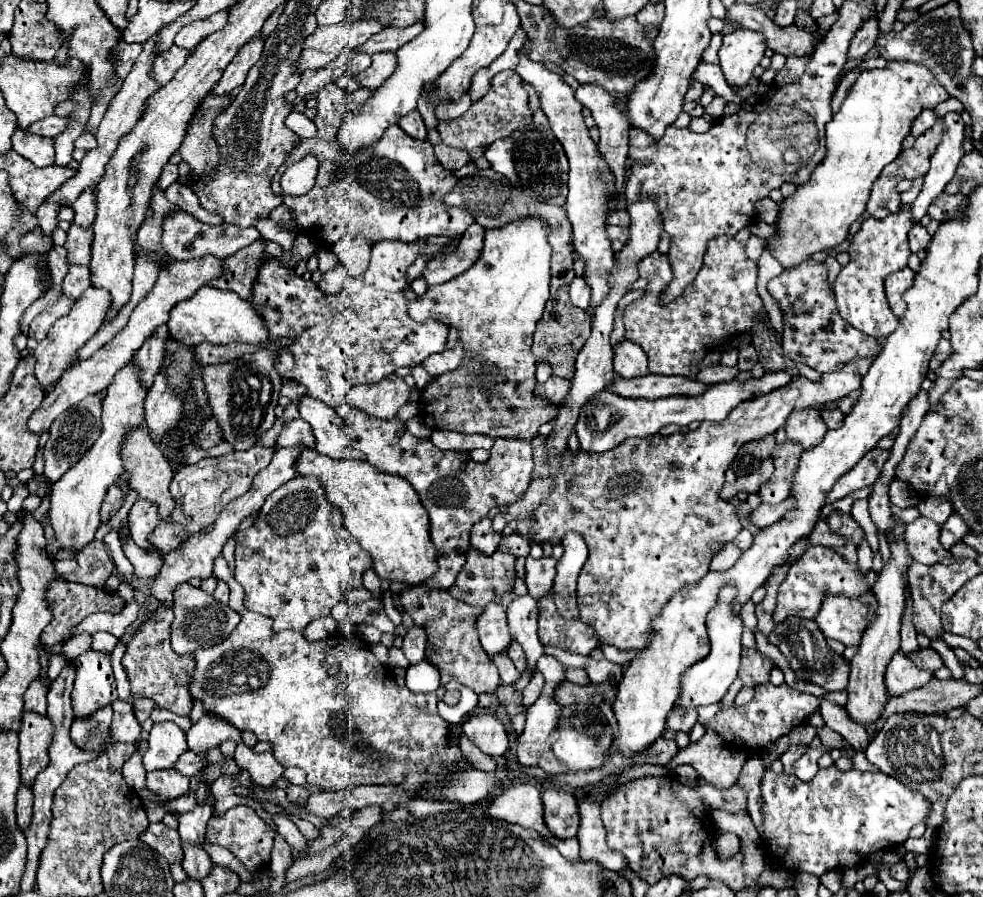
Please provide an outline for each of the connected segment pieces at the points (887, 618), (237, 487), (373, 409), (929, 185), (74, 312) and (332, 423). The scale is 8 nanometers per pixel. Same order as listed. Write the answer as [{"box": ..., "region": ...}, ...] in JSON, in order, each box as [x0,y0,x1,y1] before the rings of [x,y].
[{"box":[845,519,911,727],"region":[[[895,519],[895,529],[893,533],[897,535],[897,541],[889,545],[891,549],[891,559],[887,563],[887,567],[883,567],[883,571],[879,573],[873,593],[879,601],[877,607],[877,619],[871,623],[871,627],[867,627],[859,651],[851,661],[851,677],[849,677],[849,685],[847,685],[847,703],[845,703],[845,711],[849,713],[849,717],[855,723],[861,723],[863,727],[869,727],[871,723],[875,723],[881,713],[883,707],[889,699],[887,689],[885,689],[885,669],[889,665],[889,661],[893,659],[893,655],[899,651],[899,629],[901,629],[901,617],[903,617],[903,609],[905,609],[905,569],[911,563],[911,557],[907,555],[907,549],[903,547],[903,525]]]},{"box":[151,447,273,557],"region":[[[251,447],[249,451],[237,451],[237,453],[227,453],[221,457],[213,457],[213,459],[201,459],[195,465],[187,465],[181,471],[175,473],[173,483],[171,483],[171,493],[175,499],[175,511],[171,515],[173,523],[159,523],[159,527],[153,531],[151,541],[155,543],[155,547],[159,547],[159,551],[163,553],[161,557],[165,557],[171,549],[177,549],[181,545],[181,541],[175,537],[175,533],[179,529],[189,531],[191,535],[201,531],[203,527],[211,525],[215,521],[215,515],[219,515],[219,511],[235,497],[243,495],[249,487],[253,477],[269,465],[269,461],[273,459],[273,449],[271,447]]]},{"box":[347,373,409,419],"region":[[[395,373],[387,375],[375,385],[359,385],[353,387],[347,395],[347,401],[365,411],[367,415],[375,415],[379,419],[393,419],[397,411],[407,403],[409,387]]]},{"box":[913,113,965,223],"region":[[[947,113],[943,117],[943,127],[945,127],[945,133],[931,157],[931,169],[925,175],[923,191],[919,193],[919,197],[913,203],[913,217],[917,223],[927,213],[927,207],[931,205],[933,197],[943,193],[945,185],[953,179],[957,163],[965,155],[965,151],[961,149],[963,133],[965,133],[965,125],[963,125],[961,115]]]},{"box":[33,287,111,387],"region":[[[89,287],[81,293],[81,297],[73,303],[71,311],[63,317],[59,317],[53,327],[49,329],[47,337],[43,341],[39,341],[37,349],[33,351],[35,357],[35,379],[39,381],[41,387],[47,387],[55,381],[59,381],[59,377],[75,363],[75,353],[99,331],[99,327],[105,323],[105,317],[111,309],[111,295],[105,289],[97,289],[97,287]]]},{"box":[299,395,365,461],"region":[[[309,395],[301,397],[299,403],[301,417],[311,425],[315,435],[315,451],[321,455],[329,455],[333,459],[353,459],[365,461],[361,451],[353,451],[343,427],[343,419],[337,415],[335,409],[311,399]]]}]

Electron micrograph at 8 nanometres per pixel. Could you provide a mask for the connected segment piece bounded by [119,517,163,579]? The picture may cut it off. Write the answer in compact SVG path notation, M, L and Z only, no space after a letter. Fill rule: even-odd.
M129 517L123 519L121 527L119 527L119 539L121 539L121 547L123 547L123 553L125 557L131 561L131 565L135 567L135 575L141 577L141 579L153 579L155 577L155 571L161 567L163 559L157 559L153 557L151 553L139 549L133 541L131 541L131 535L125 533L125 529L129 531ZM125 533L125 537L123 537Z

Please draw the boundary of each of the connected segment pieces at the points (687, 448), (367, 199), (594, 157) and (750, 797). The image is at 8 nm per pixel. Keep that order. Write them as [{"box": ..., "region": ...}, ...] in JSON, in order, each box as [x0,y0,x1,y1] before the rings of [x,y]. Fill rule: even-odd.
[{"box":[517,359,871,651],"region":[[[855,359],[855,363],[849,363],[845,369],[837,371],[837,373],[825,373],[819,383],[813,383],[813,381],[809,381],[809,379],[805,379],[805,377],[797,377],[797,379],[795,379],[793,383],[789,383],[787,387],[781,387],[781,389],[775,389],[775,391],[767,393],[767,395],[759,395],[759,397],[755,397],[755,399],[743,401],[743,403],[737,405],[737,407],[727,415],[727,419],[723,419],[721,423],[701,423],[695,431],[687,431],[687,433],[681,433],[681,431],[679,431],[679,433],[673,433],[673,435],[667,435],[667,437],[663,437],[663,435],[651,435],[651,437],[647,437],[647,439],[627,439],[627,443],[621,443],[619,447],[615,447],[615,449],[611,449],[611,451],[605,451],[605,453],[587,453],[587,451],[577,451],[577,453],[573,453],[573,451],[567,447],[565,453],[561,455],[561,465],[559,465],[555,471],[551,471],[551,467],[547,465],[547,435],[535,435],[535,439],[531,441],[533,461],[535,461],[535,469],[533,469],[531,481],[537,479],[537,477],[549,477],[549,475],[553,475],[555,485],[553,485],[551,493],[549,493],[549,495],[541,501],[541,505],[535,509],[535,513],[531,515],[531,519],[527,517],[527,519],[519,519],[519,521],[517,521],[517,531],[519,531],[523,537],[527,537],[529,541],[533,541],[533,539],[551,539],[551,535],[565,535],[565,533],[569,533],[569,531],[579,533],[579,535],[585,539],[587,547],[589,547],[589,559],[587,559],[587,563],[583,565],[583,569],[581,569],[581,573],[579,573],[579,581],[577,581],[581,621],[587,623],[587,625],[591,625],[591,627],[597,631],[601,643],[611,643],[611,645],[617,647],[619,651],[641,651],[641,649],[647,645],[647,631],[649,631],[649,627],[651,627],[651,621],[653,621],[653,617],[661,611],[661,607],[663,607],[681,587],[699,581],[699,579],[709,571],[709,565],[711,565],[713,555],[715,555],[717,551],[721,551],[721,549],[727,545],[727,541],[729,541],[729,539],[735,539],[737,533],[741,531],[741,521],[739,521],[737,515],[735,515],[735,507],[733,507],[731,503],[727,503],[727,501],[723,501],[723,499],[717,497],[717,493],[721,491],[721,487],[723,487],[723,483],[725,483],[725,471],[729,469],[729,465],[731,465],[731,461],[735,459],[737,451],[739,451],[745,443],[749,443],[749,441],[763,439],[765,435],[773,435],[779,427],[785,425],[785,421],[787,421],[787,417],[789,417],[791,411],[811,409],[811,407],[823,405],[823,403],[827,403],[827,401],[839,401],[839,399],[845,397],[847,393],[859,389],[859,387],[861,387],[861,379],[863,379],[863,375],[867,373],[869,365],[871,365],[871,359]],[[627,473],[631,473],[629,477],[633,477],[633,479],[627,479],[627,477],[625,477],[625,479],[623,479],[623,485],[625,485],[625,487],[621,489],[621,487],[619,487],[619,477],[621,477],[621,475],[627,475]]]},{"box":[271,83,475,247],"region":[[[335,83],[325,85],[321,89],[321,99],[317,97],[317,117],[315,117],[317,135],[313,139],[301,139],[301,147],[297,147],[291,153],[291,161],[299,161],[307,153],[313,153],[319,159],[319,171],[317,171],[317,181],[315,181],[313,189],[307,191],[305,195],[299,195],[299,197],[283,193],[279,181],[281,181],[281,175],[285,173],[285,169],[289,167],[289,163],[281,165],[279,171],[273,175],[271,189],[277,195],[283,197],[283,205],[291,211],[299,231],[305,233],[307,237],[311,237],[315,243],[321,243],[321,245],[327,245],[327,247],[333,247],[345,235],[349,235],[349,237],[363,237],[369,245],[375,245],[375,243],[385,241],[385,239],[399,239],[399,241],[405,241],[405,243],[413,243],[413,241],[421,241],[421,239],[431,239],[431,237],[459,239],[465,233],[465,229],[471,223],[475,223],[475,219],[465,209],[449,207],[449,205],[445,205],[441,201],[447,193],[451,193],[455,189],[459,179],[457,179],[455,173],[445,171],[443,165],[435,159],[433,145],[429,141],[413,139],[399,125],[395,125],[395,127],[389,127],[385,131],[385,137],[379,139],[379,143],[373,143],[371,147],[365,147],[365,149],[361,149],[355,155],[345,155],[339,149],[337,129],[341,125],[343,113],[347,113],[347,109],[359,109],[359,107],[361,105],[351,105],[347,101],[347,93],[343,89],[339,89]],[[335,161],[341,161],[341,165],[345,167],[343,181],[333,181],[333,177],[331,177],[331,173],[335,171]]]},{"box":[515,49,615,311],"region":[[[519,49],[517,55],[519,55],[519,63],[517,63],[515,71],[521,75],[521,79],[525,83],[535,87],[535,91],[539,93],[541,109],[543,109],[543,113],[549,119],[551,131],[555,133],[555,137],[565,147],[565,153],[567,153],[567,159],[569,159],[567,217],[569,217],[569,221],[573,225],[573,245],[575,245],[575,251],[587,263],[585,279],[587,279],[587,283],[593,289],[591,305],[589,305],[589,311],[593,311],[603,301],[603,297],[609,291],[607,277],[611,273],[611,267],[615,265],[611,243],[609,243],[607,233],[605,233],[605,225],[607,225],[607,215],[605,213],[607,213],[607,203],[611,201],[611,191],[615,189],[615,177],[607,171],[607,163],[603,163],[603,157],[599,155],[595,143],[589,137],[589,131],[587,131],[587,127],[583,123],[583,115],[581,115],[583,105],[575,99],[575,91],[557,73],[545,69],[543,63],[531,61],[523,53],[523,49]]]},{"box":[737,757,765,831],"region":[[[749,757],[737,777],[737,785],[745,791],[747,795],[747,809],[751,813],[751,819],[757,827],[757,831],[761,831],[759,823],[761,823],[761,815],[759,815],[759,805],[761,805],[761,789],[759,789],[759,783],[761,783],[761,777],[765,773],[765,765],[761,761],[761,757]]]}]

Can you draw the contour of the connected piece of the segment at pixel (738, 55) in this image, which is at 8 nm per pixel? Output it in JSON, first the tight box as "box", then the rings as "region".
{"box":[719,29,765,89],"region":[[[737,29],[735,33],[729,33],[723,37],[723,45],[719,49],[719,67],[725,75],[725,81],[731,87],[743,89],[747,81],[753,75],[753,69],[759,65],[765,53],[763,35],[749,31],[749,29]]]}

